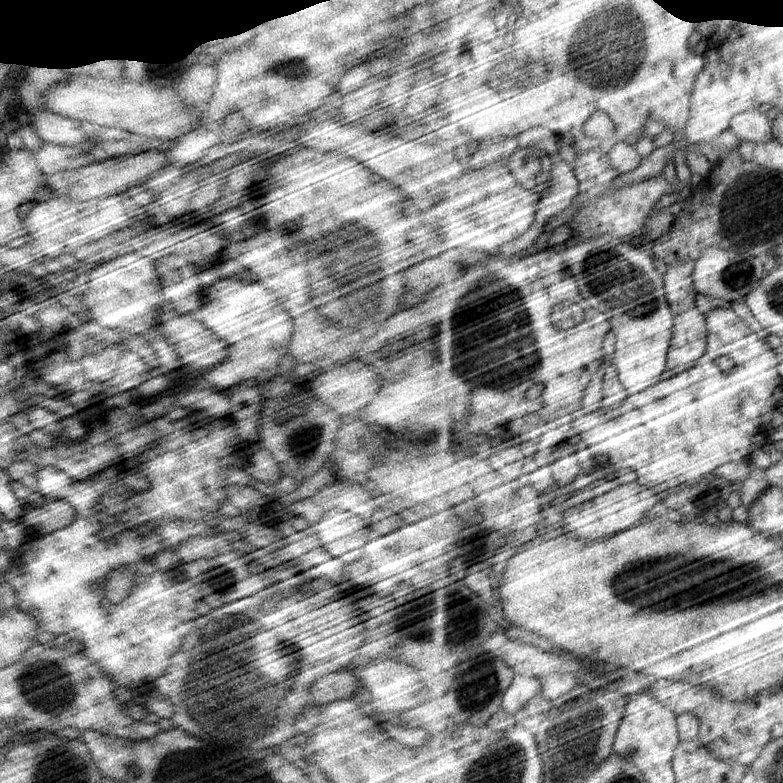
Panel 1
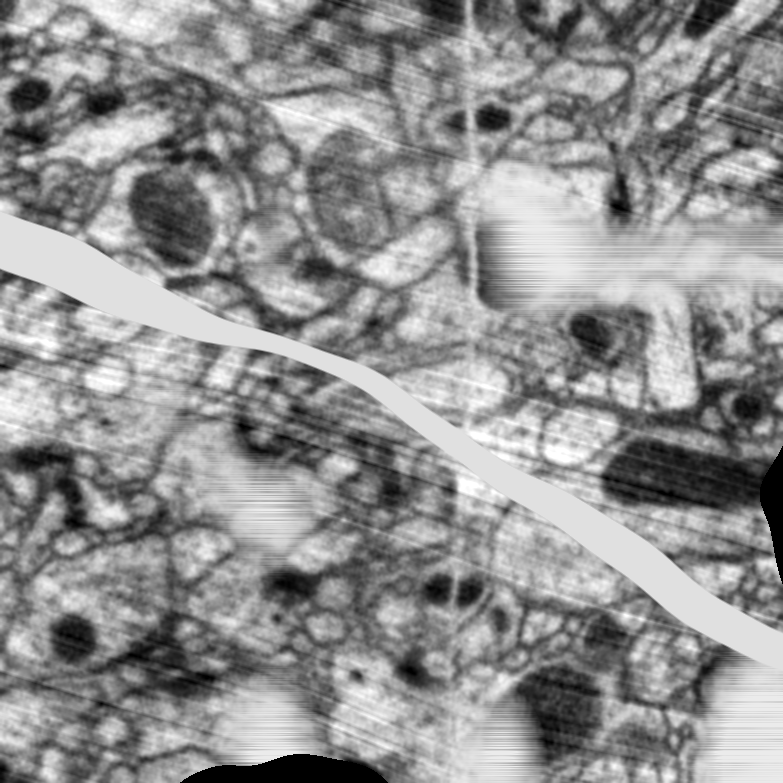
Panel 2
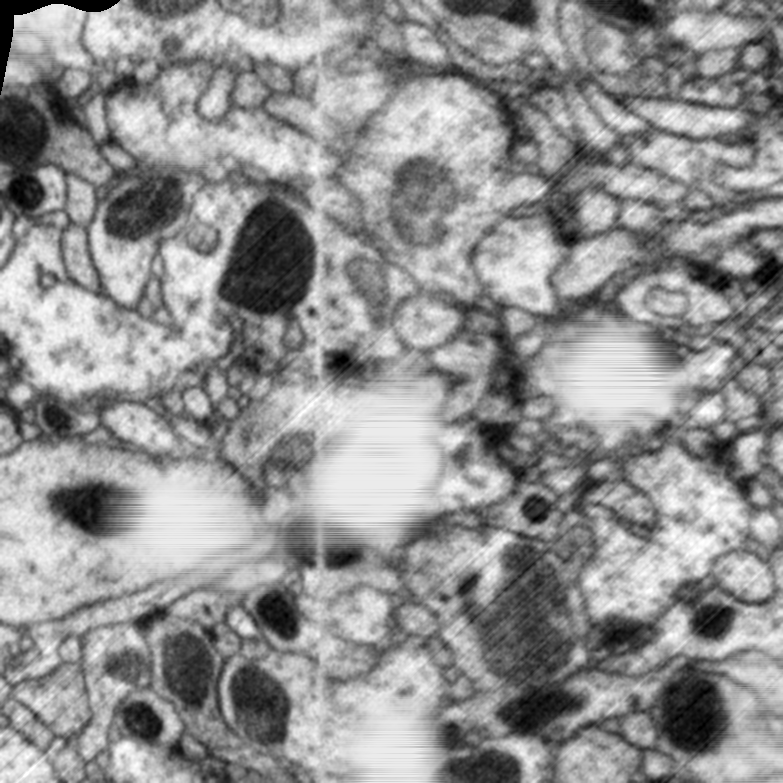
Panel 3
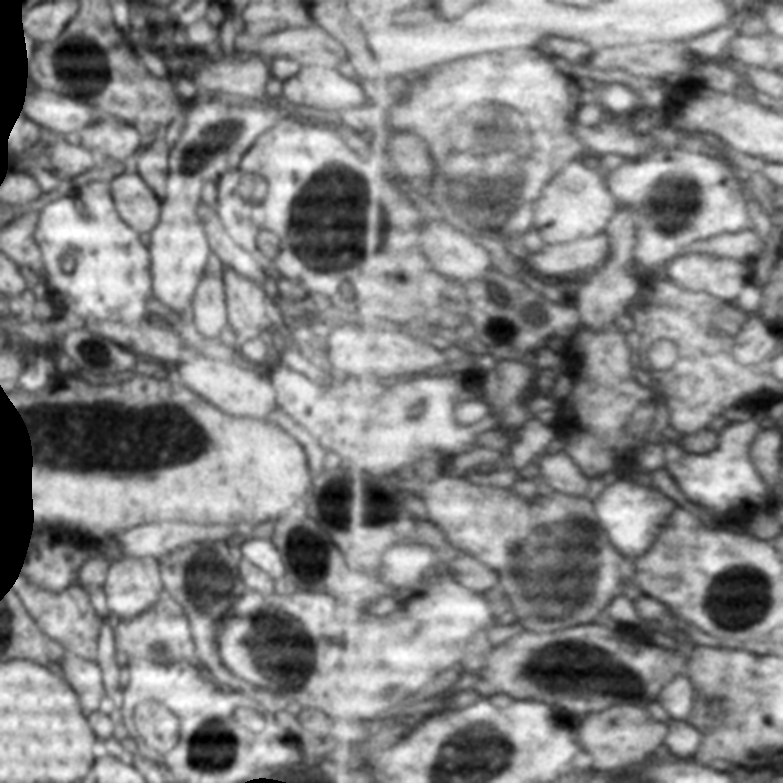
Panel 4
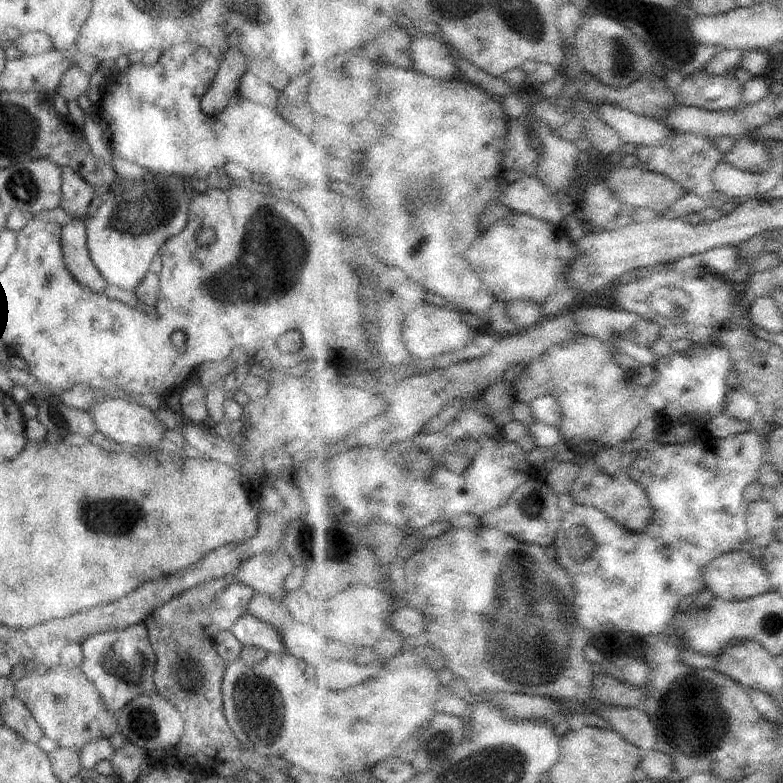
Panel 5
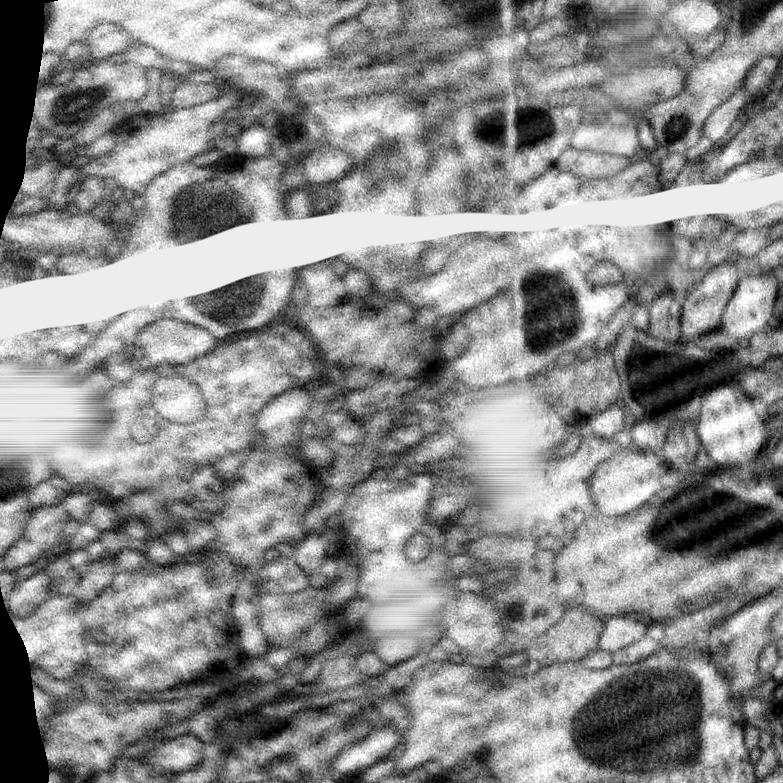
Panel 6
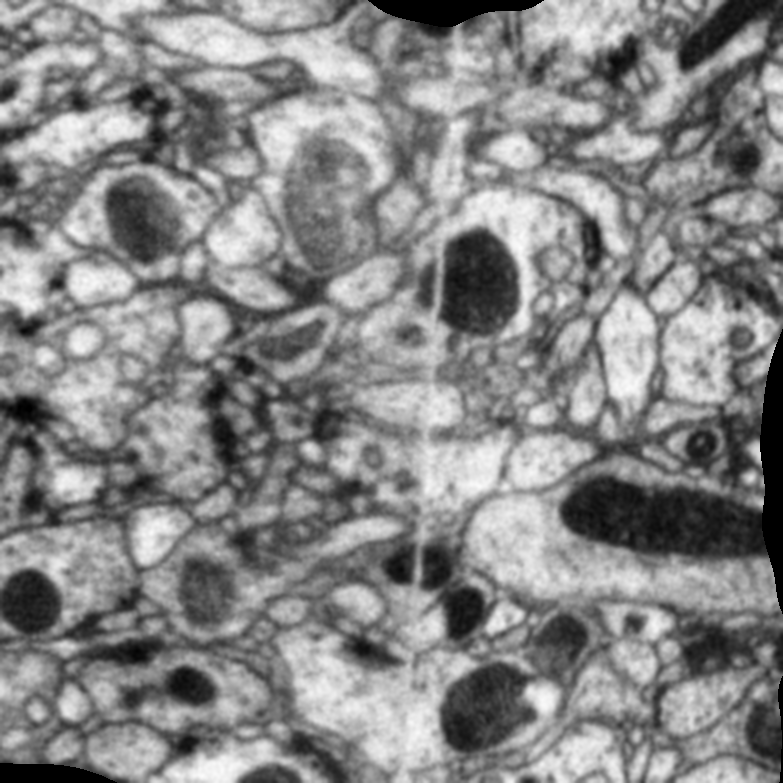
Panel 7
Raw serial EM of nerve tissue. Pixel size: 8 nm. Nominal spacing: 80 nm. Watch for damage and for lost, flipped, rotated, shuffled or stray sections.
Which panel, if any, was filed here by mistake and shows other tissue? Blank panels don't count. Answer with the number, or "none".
none

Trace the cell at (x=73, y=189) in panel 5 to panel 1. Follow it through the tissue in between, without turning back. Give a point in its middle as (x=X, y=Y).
(x=682, y=294)

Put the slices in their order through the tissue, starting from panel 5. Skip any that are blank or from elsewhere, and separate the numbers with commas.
5, 3, 1, 4, 7, 2, 6

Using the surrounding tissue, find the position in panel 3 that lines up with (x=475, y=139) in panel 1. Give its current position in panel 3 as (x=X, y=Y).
(x=295, y=65)

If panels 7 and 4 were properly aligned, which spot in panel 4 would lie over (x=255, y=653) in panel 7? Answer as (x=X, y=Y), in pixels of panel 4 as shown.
(x=506, y=620)

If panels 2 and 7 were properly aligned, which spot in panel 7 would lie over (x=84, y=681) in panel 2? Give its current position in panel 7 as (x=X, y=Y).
(x=41, y=643)

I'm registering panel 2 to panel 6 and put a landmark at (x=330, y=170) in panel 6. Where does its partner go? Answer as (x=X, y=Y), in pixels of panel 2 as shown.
(x=288, y=164)

